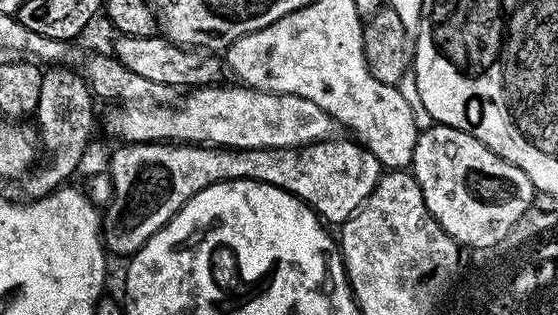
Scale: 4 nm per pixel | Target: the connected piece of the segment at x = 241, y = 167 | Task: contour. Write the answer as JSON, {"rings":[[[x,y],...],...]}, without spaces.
{"rings":[[[315,141],[298,149],[224,149],[186,143],[123,143],[111,157],[115,196],[101,217],[103,244],[111,255],[133,255],[193,195],[222,181],[264,181],[307,202],[324,222],[342,226],[377,187],[381,166],[358,141]]]}

